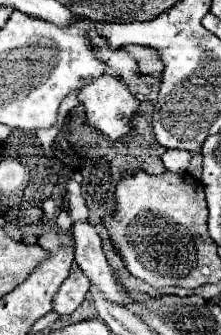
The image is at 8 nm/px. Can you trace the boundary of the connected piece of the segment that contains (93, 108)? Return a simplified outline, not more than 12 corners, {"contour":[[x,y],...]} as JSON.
{"contour":[[102,74],[78,90],[90,126],[112,142],[130,132],[138,98]]}

